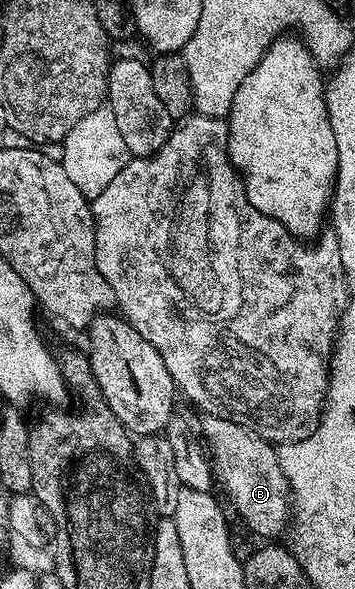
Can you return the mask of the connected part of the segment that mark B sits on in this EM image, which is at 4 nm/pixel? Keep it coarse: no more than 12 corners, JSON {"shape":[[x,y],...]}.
{"shape":[[203,417],[213,477],[262,540],[292,518],[275,443]]}

